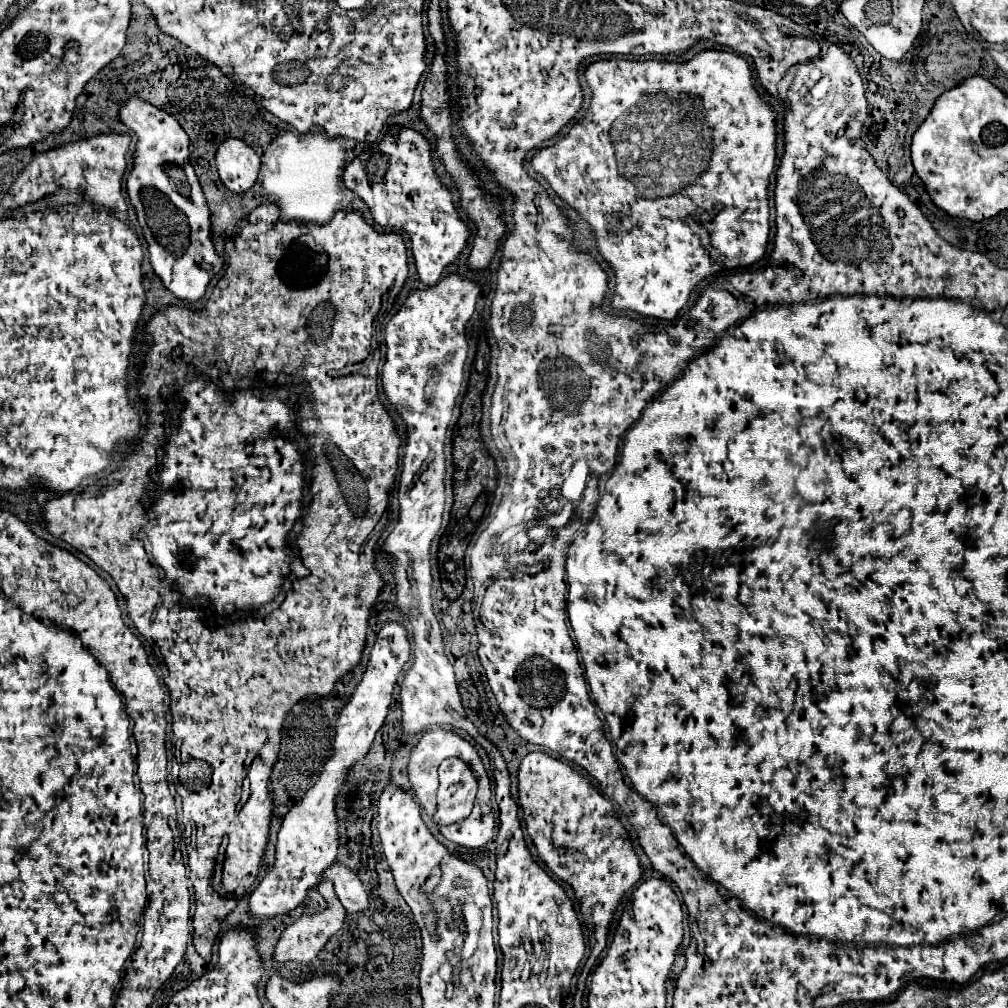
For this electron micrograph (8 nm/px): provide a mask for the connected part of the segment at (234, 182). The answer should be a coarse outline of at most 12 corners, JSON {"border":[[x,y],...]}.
{"border":[[242,139],[216,151],[222,183],[244,193],[258,179],[260,157]]}

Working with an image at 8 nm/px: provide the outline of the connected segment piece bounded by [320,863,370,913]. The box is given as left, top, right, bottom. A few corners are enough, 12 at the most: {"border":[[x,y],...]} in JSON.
{"border":[[332,863],[320,881],[332,881],[348,913],[366,911],[368,889],[346,865]]}

